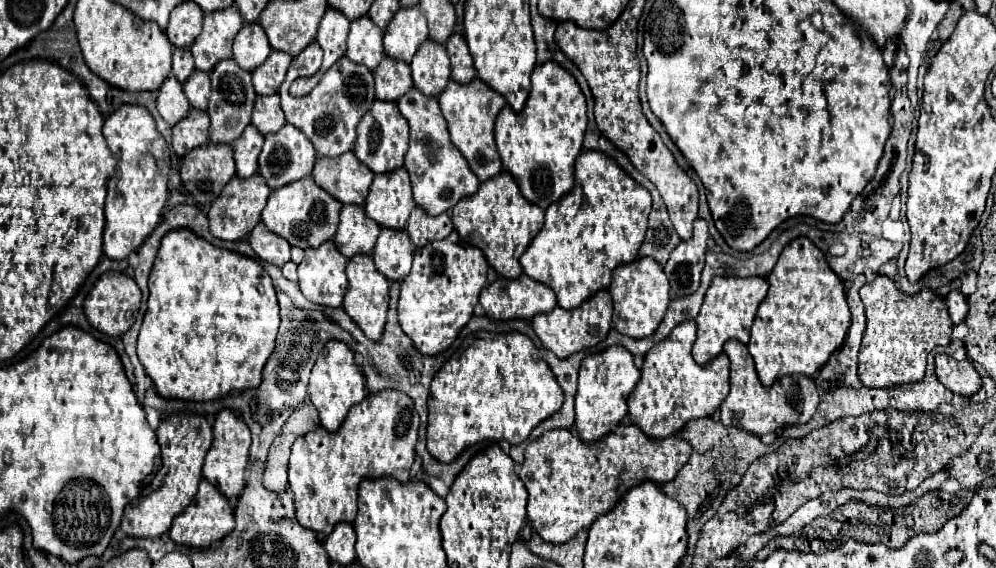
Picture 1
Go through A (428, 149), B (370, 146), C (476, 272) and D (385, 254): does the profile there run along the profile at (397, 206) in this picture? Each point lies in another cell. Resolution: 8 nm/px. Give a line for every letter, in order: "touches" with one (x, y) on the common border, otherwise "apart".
A: touches (410, 184)
B: touches (389, 171)
C: apart
D: touches (392, 228)

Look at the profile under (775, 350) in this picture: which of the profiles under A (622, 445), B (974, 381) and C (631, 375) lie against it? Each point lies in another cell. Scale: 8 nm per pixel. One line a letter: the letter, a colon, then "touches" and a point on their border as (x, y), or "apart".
A: apart
B: apart
C: apart

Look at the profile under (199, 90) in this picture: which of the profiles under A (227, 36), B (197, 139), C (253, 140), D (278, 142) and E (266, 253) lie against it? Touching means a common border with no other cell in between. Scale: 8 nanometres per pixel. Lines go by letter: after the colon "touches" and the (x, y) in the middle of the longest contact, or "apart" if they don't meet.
A: touches (201, 70)
B: touches (198, 109)
C: apart
D: apart
E: apart

